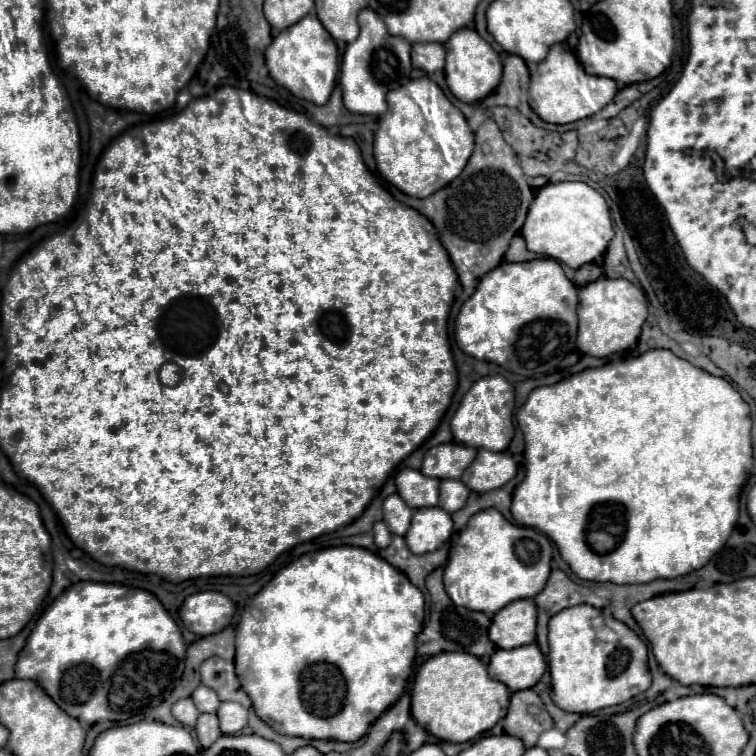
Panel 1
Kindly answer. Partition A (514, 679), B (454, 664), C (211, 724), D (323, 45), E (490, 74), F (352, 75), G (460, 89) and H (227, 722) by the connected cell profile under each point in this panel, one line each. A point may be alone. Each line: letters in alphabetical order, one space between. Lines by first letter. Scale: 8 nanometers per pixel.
A
B
C
D
E G
F
H

